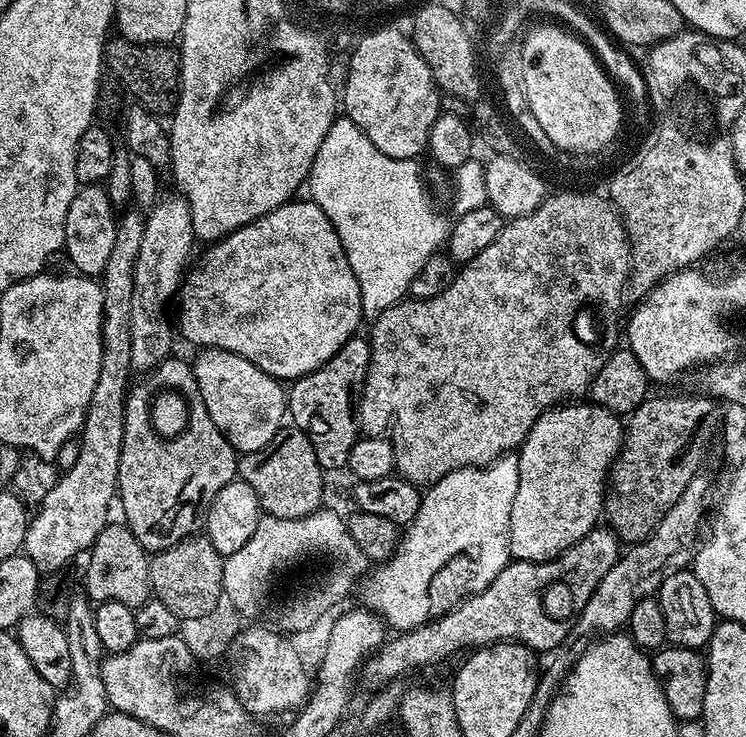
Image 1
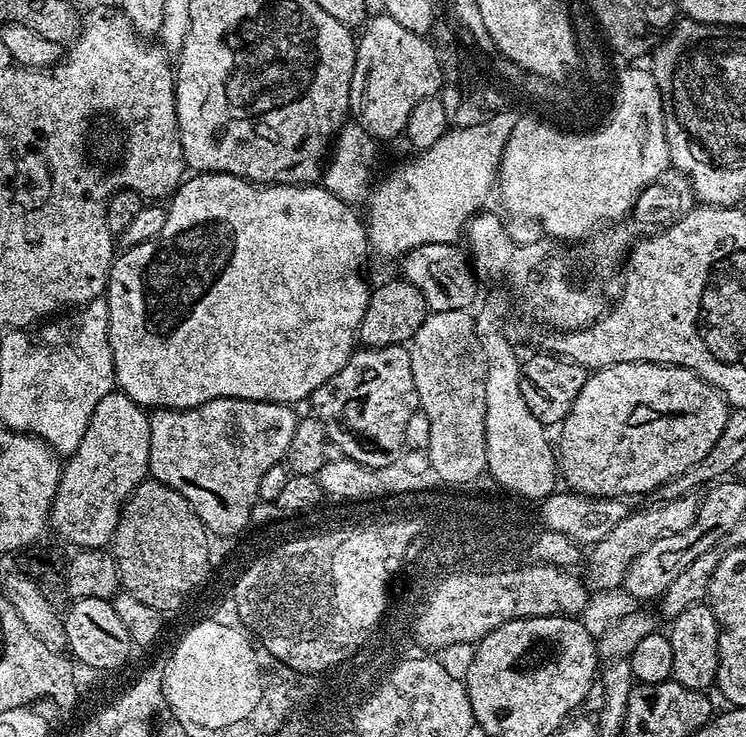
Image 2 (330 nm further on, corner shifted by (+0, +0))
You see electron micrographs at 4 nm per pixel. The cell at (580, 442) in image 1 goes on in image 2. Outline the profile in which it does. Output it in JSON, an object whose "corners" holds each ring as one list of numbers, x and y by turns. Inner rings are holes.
{"corners":[[622,362,621,364,612,364,609,368,597,368,591,373,586,382,586,386,582,386,583,396,576,398,576,408,572,409,572,416,569,416,566,428,558,428,558,468,568,479,565,485,578,496,590,496,599,498,625,498,624,496,636,496,639,492,655,493,666,482,670,482,676,476,681,476,686,470,690,470,698,462,702,462,702,458,706,458,706,454,710,454,710,446,714,446,714,442,718,442,718,434,722,434,722,430,728,421,730,405,712,385,707,384,701,376,690,371,689,368,673,368,670,364,639,364,638,362]]}

